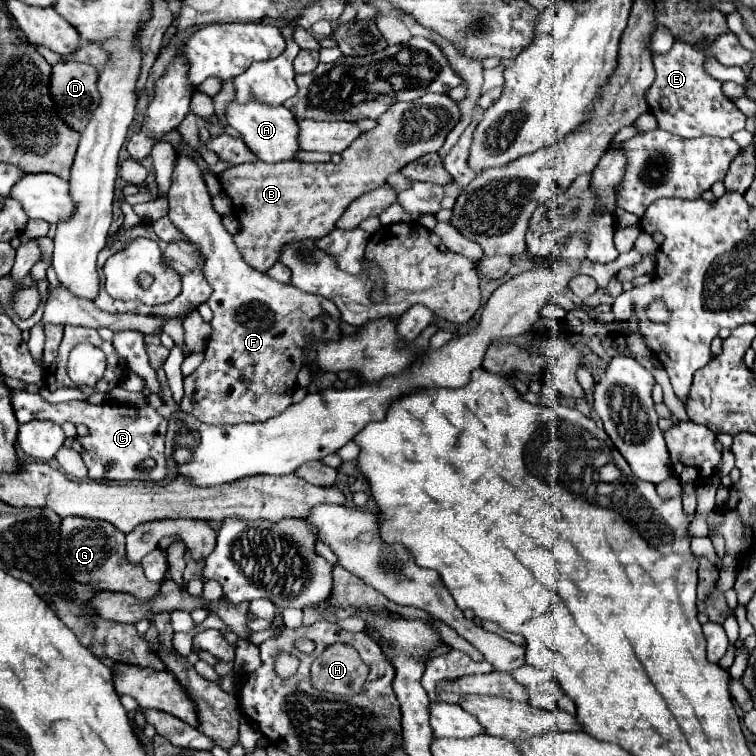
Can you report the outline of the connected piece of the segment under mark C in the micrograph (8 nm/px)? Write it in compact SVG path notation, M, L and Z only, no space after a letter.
M10 389L12 409L20 425L34 419L48 419L58 425L65 421L83 423L90 429L86 437L78 437L82 445L82 459L88 467L90 479L114 479L114 481L162 481L166 477L166 457L164 457L164 435L168 421L156 413L152 407L132 407L120 403L88 403L71 400L50 403L38 393L24 393Z

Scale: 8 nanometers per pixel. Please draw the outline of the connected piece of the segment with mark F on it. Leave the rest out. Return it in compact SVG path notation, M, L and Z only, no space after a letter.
M186 149L176 151L168 201L170 221L188 237L190 243L196 243L196 247L200 247L200 253L206 257L204 275L214 289L212 297L208 299L214 317L210 321L212 335L204 351L206 357L202 365L184 379L184 397L180 407L182 411L194 415L200 423L206 425L268 421L292 405L292 393L296 391L298 371L308 363L308 355L304 355L304 349L316 341L338 341L342 337L340 311L336 311L336 305L328 299L308 295L292 285L278 283L270 279L266 273L260 273L244 263L242 255L238 253L232 241L232 235L222 225L222 217L216 215L216 211L212 211L210 193L204 183L200 165L192 155L188 155Z

